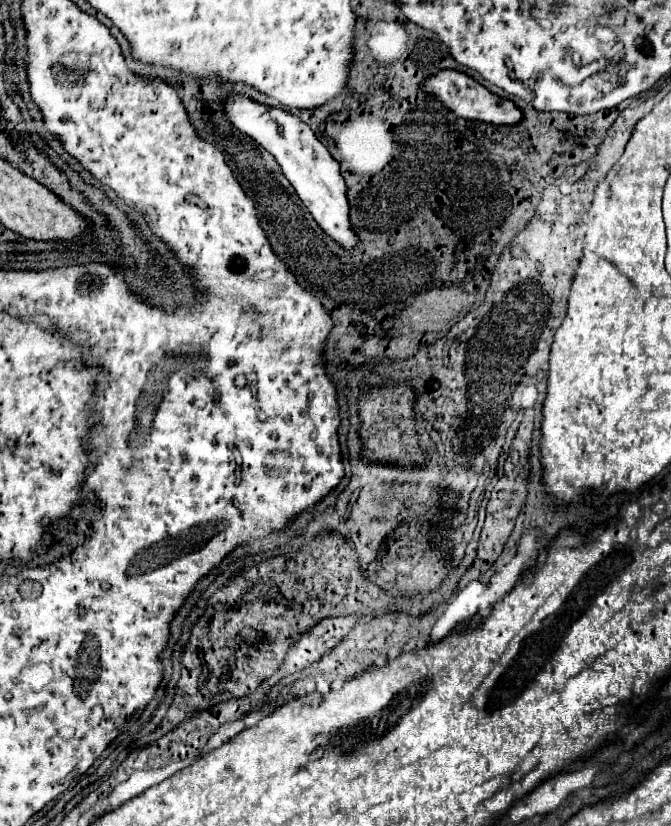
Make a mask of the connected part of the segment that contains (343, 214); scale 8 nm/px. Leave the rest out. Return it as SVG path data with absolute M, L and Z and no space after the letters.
M246 96L228 98L224 102L224 114L240 132L254 138L276 158L276 162L282 166L284 176L288 178L316 224L344 250L356 250L360 240L350 224L350 204L346 198L346 184L340 174L340 166L330 156L328 148L314 136L310 126L284 110L256 104Z

